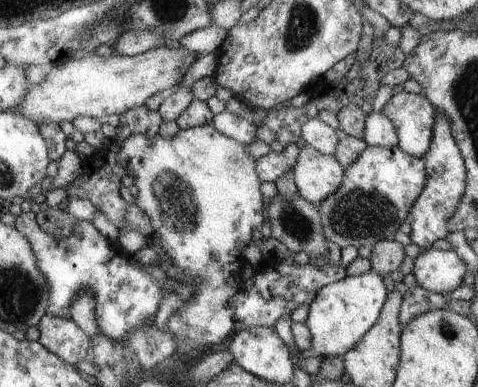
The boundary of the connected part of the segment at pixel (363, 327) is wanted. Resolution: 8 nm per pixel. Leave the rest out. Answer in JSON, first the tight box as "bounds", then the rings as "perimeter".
{"bounds":[301,270,387,358],"perimeter":[[[374,270],[362,275],[346,276],[323,287],[309,305],[309,316],[304,325],[312,336],[312,345],[308,351],[301,352],[301,357],[327,358],[350,351],[377,322],[387,299],[384,279]]]}

